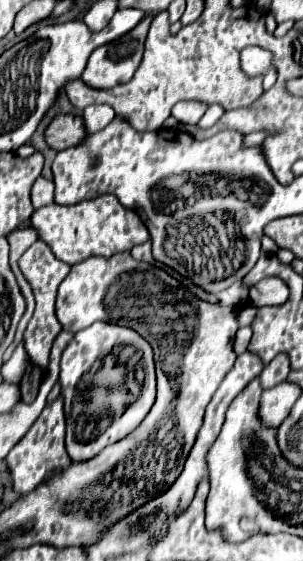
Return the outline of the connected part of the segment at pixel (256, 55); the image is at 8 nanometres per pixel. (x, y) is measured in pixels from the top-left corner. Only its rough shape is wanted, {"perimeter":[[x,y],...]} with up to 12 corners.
{"perimeter":[[258,46],[241,51],[248,76],[263,76],[264,91],[277,80],[272,53]]}

